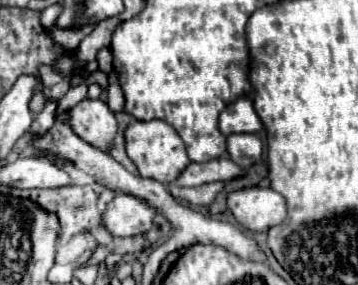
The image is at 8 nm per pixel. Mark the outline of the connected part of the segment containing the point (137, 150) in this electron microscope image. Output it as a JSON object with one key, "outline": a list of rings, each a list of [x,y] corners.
{"outline":[[[133,121],[125,131],[125,147],[129,159],[137,165],[141,177],[151,177],[159,183],[173,183],[191,163],[181,137],[165,121]]]}

